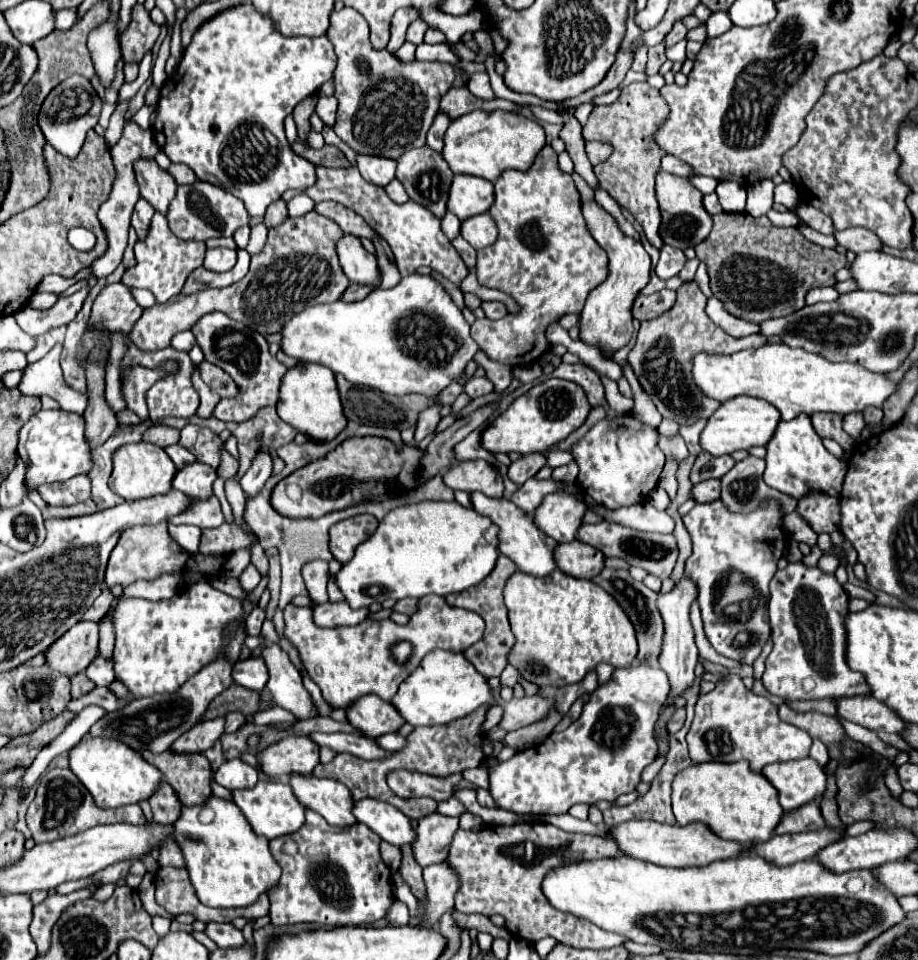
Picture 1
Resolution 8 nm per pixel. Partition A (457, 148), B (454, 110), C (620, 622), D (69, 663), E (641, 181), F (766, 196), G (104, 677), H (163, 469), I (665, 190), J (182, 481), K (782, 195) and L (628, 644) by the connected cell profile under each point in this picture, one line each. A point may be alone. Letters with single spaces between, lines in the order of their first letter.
A
B
C L
D
E
F
G
H
I
J
K

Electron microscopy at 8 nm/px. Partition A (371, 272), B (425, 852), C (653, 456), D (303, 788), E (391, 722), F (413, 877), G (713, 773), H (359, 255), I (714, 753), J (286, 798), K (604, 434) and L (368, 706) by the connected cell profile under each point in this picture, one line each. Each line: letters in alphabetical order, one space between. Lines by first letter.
A H
B
C K
D
E L
F
G
I
J

